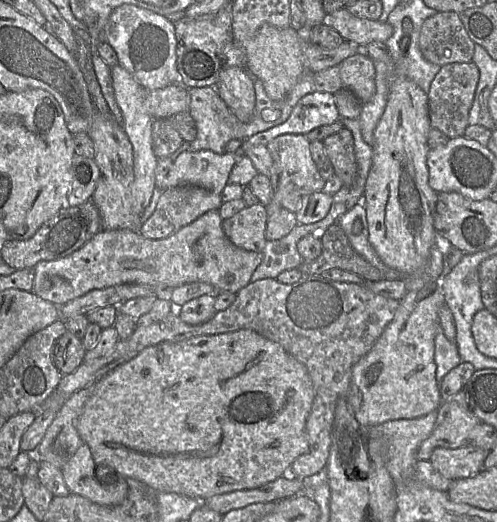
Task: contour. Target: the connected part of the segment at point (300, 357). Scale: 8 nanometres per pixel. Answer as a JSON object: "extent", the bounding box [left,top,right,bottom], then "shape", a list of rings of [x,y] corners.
{"extent":[56,274,398,479],"shape":[[[321,274],[303,275],[293,284],[283,284],[273,278],[251,281],[236,293],[236,299],[227,309],[217,311],[205,323],[187,324],[174,309],[160,321],[147,326],[136,326],[128,339],[118,339],[107,354],[83,362],[75,371],[62,376],[56,391],[70,396],[95,384],[151,345],[179,342],[199,335],[251,329],[280,344],[287,353],[306,366],[311,378],[314,400],[305,426],[308,449],[293,461],[289,470],[293,477],[301,479],[326,467],[337,401],[349,388],[353,366],[371,350],[394,318],[398,305],[398,300],[375,294],[365,284],[333,281]]]}

